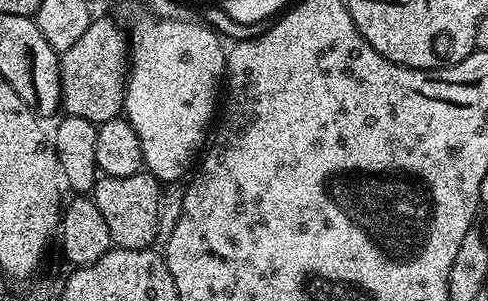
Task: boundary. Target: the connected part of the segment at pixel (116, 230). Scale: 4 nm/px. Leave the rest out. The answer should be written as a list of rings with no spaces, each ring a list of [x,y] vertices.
[[[139,173],[132,177],[102,175],[95,182],[92,198],[96,209],[100,209],[108,225],[113,246],[124,249],[144,249],[157,240],[159,194],[159,180],[149,173]]]

